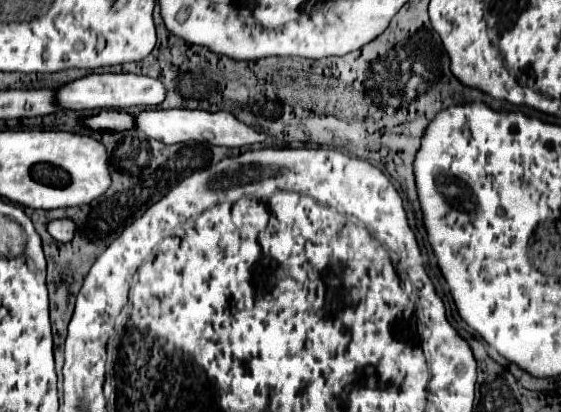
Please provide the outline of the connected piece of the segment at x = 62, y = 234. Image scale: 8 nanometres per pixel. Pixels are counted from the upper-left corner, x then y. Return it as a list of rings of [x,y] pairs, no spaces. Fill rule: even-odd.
[[[51,220],[47,224],[47,232],[57,240],[57,242],[69,242],[71,234],[75,230],[75,224],[71,220]]]

